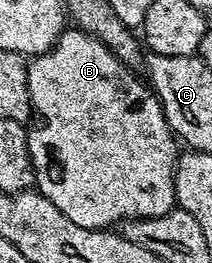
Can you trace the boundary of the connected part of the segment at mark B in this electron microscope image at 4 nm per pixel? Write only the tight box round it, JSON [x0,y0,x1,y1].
[29,28,179,230]

